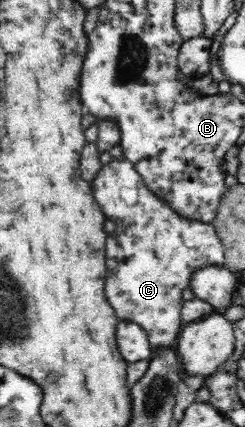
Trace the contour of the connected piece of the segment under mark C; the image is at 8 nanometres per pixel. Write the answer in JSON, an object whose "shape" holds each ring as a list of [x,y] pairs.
{"shape":[[[123,158],[113,159],[98,171],[98,176],[92,181],[92,193],[99,209],[105,214],[105,219],[115,222],[115,229],[108,234],[105,245],[105,299],[115,310],[118,322],[135,323],[145,331],[152,356],[159,349],[169,349],[175,346],[183,327],[181,308],[183,291],[190,288],[190,283],[197,271],[207,266],[223,266],[224,247],[212,223],[196,222],[183,218],[165,204],[143,182],[135,165]]]}

